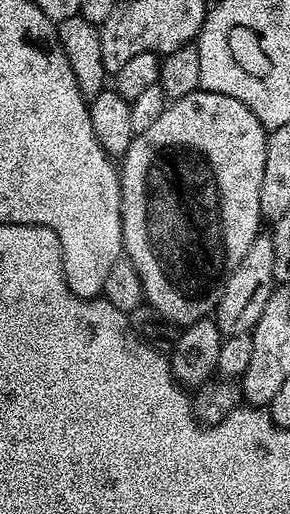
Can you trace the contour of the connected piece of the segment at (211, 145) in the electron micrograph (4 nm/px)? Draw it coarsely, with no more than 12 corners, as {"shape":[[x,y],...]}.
{"shape":[[172,100],[120,160],[143,299],[214,314],[262,234],[265,127]]}

